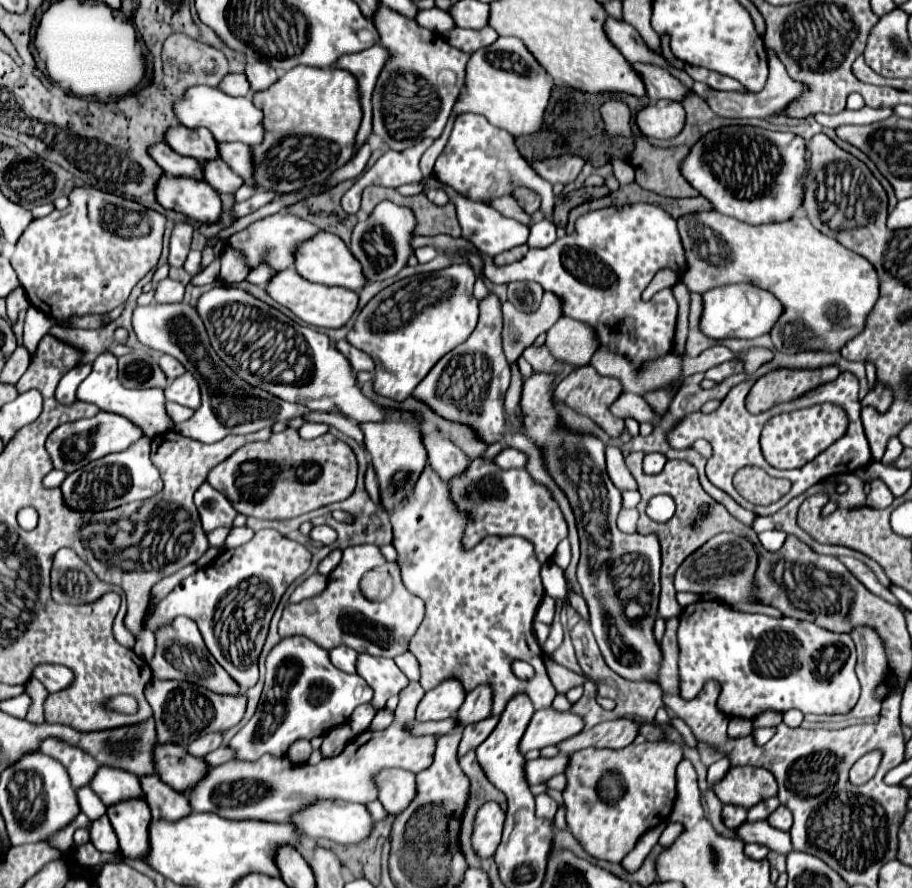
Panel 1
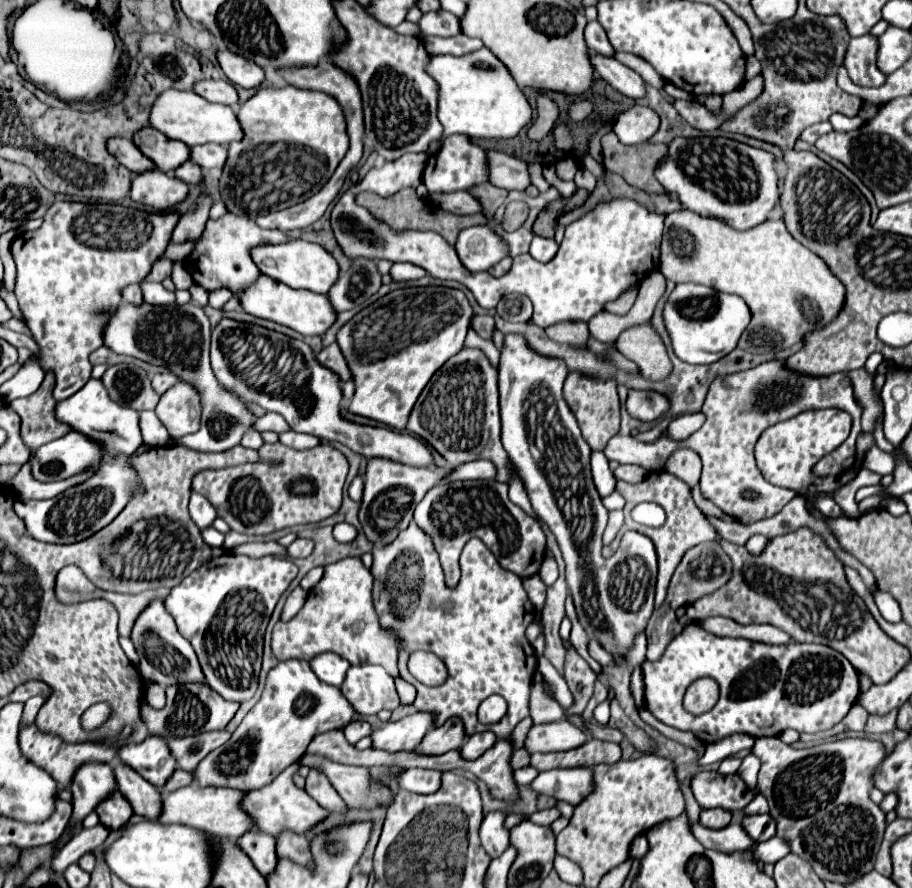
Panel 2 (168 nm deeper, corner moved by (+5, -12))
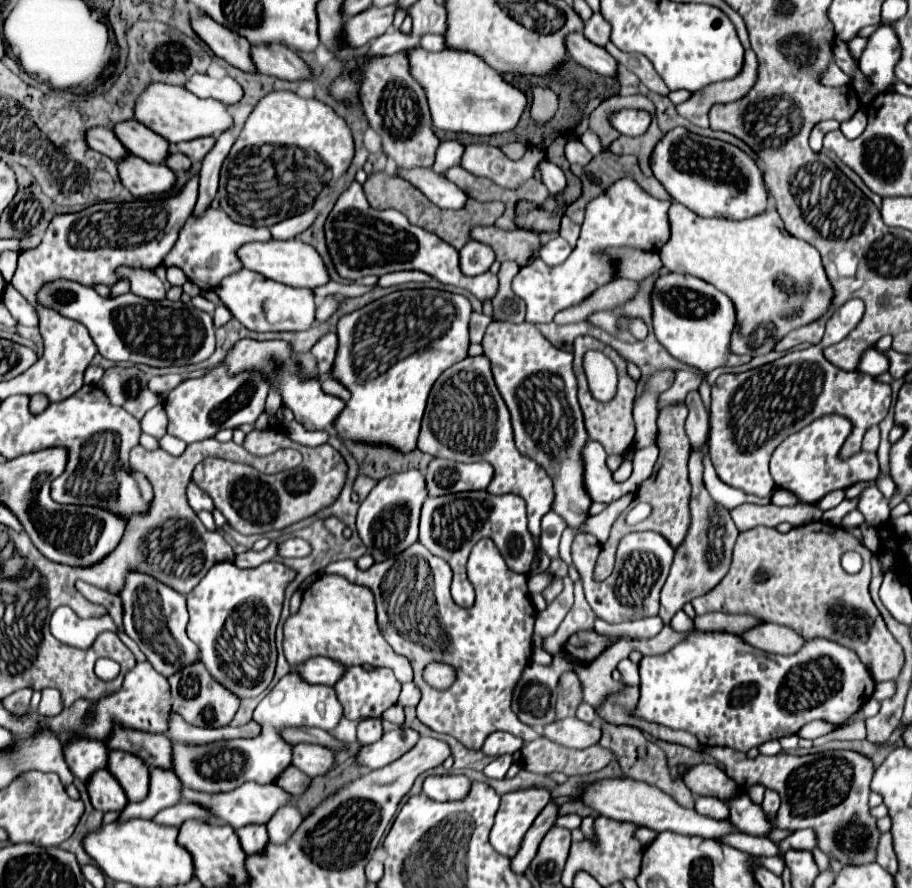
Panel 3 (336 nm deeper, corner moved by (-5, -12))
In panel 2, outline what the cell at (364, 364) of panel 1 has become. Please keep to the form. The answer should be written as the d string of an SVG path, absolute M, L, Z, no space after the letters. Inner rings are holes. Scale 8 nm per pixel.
M330 344L330 346L322 348L322 350L316 354L316 360L318 360L324 368L332 368L332 372L336 372L342 382L346 382L346 380L352 378L352 374L348 372L348 366L346 366L346 362L344 362L344 356L340 354L338 344Z

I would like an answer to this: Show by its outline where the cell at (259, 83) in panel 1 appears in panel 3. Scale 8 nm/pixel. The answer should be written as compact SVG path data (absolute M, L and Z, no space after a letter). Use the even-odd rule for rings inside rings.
M202 16L200 20L192 20L192 28L196 34L210 46L210 50L232 64L234 68L246 72L246 74L256 74L256 66L250 54L250 42L242 40L236 32L230 32L228 28L222 28L218 22L214 22L208 16Z

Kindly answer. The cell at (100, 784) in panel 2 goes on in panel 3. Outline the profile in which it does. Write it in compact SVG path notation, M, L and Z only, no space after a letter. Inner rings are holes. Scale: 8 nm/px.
M74 740L66 748L66 764L70 772L84 784L94 776L94 772L108 768L108 746L98 740Z

